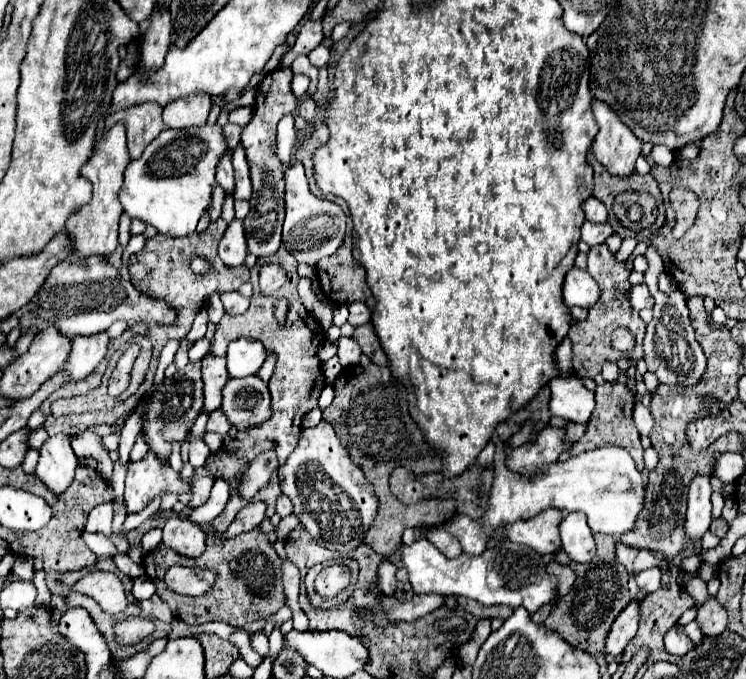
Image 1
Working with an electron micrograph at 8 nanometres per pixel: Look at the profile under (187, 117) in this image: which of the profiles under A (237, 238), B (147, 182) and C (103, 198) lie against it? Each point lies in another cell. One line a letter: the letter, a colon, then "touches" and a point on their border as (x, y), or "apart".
A: apart
B: touches (186, 127)
C: apart

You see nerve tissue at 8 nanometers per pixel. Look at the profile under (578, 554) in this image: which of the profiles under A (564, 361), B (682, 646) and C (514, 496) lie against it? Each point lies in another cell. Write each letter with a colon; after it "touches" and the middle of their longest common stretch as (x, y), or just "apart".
A: apart
B: apart
C: touches (585, 516)

